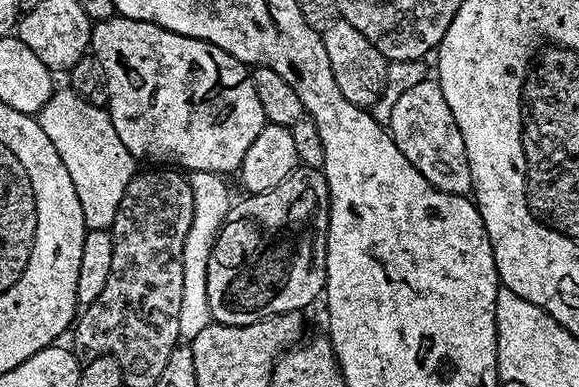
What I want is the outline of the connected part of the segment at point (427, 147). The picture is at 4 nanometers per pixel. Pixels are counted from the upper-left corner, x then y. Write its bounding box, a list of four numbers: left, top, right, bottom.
[389,80,472,195]

